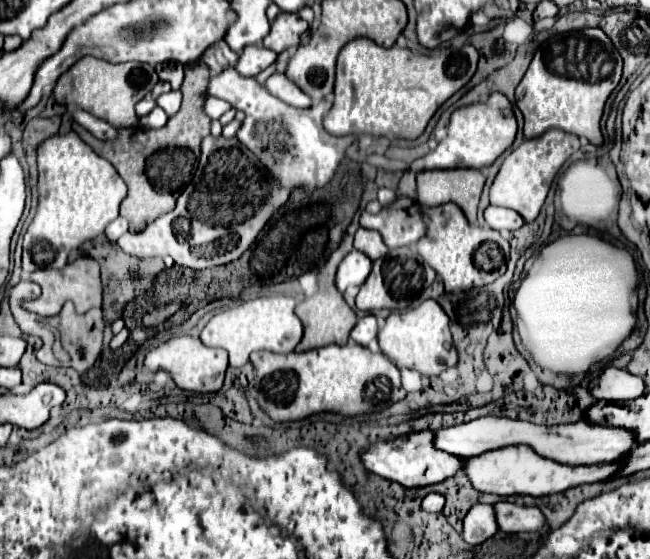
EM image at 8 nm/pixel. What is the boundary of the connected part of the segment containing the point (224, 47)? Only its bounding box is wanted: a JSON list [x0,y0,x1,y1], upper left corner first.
[200,40,238,72]

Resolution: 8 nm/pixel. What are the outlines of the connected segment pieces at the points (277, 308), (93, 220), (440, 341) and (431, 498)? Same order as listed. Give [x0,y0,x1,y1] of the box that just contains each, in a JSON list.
[[200,296,302,368],[24,132,126,274],[378,300,458,376],[422,492,444,512]]

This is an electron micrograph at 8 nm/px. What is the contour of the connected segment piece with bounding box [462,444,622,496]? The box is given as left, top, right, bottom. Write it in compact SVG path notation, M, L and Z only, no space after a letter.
M510 446L500 448L494 452L484 452L482 456L474 456L464 462L462 472L468 476L474 490L482 494L498 494L498 496L512 496L512 494L530 494L530 496L548 496L556 492L564 492L574 486L604 482L616 476L622 470L622 464L590 464L590 466L566 466L554 460L546 460L538 456L530 446Z

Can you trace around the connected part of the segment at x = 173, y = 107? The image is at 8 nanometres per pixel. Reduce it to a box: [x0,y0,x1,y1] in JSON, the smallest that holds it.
[156,90,182,116]

